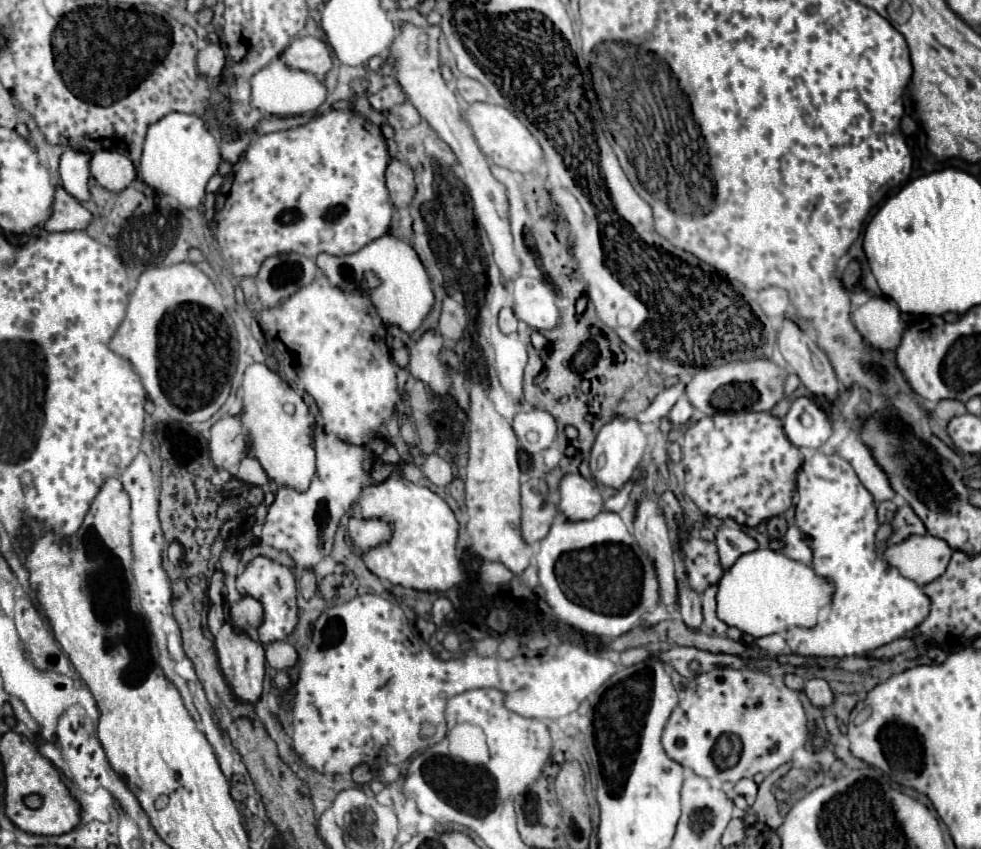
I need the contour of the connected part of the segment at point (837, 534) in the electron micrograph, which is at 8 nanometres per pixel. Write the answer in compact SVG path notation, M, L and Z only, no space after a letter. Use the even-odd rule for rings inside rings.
M815 451L797 471L797 495L795 525L811 541L813 571L835 583L835 595L827 617L815 627L785 631L791 653L811 657L865 655L917 629L929 615L931 601L921 585L903 577L883 559L875 539L877 503L853 467L837 453Z

